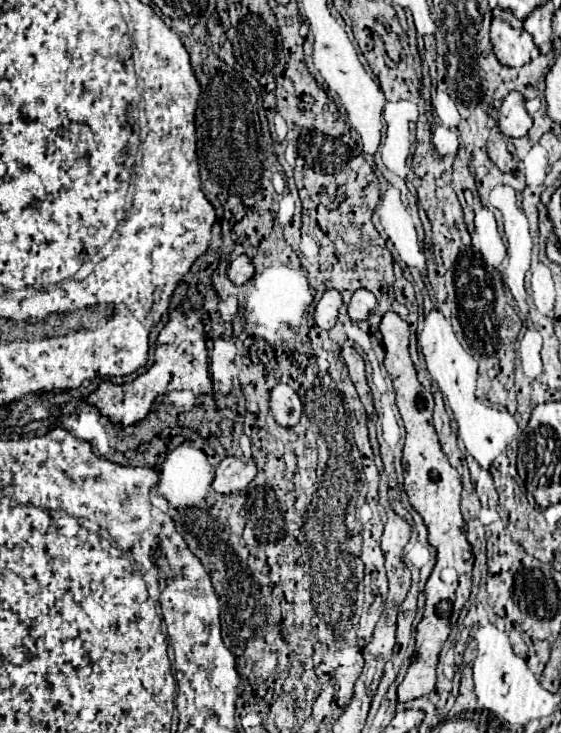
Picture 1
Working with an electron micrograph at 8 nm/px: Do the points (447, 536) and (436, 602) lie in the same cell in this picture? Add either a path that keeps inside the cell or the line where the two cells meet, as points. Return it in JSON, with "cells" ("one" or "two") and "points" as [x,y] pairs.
{"cells":"one","points":[[437,571],[434,594]]}

